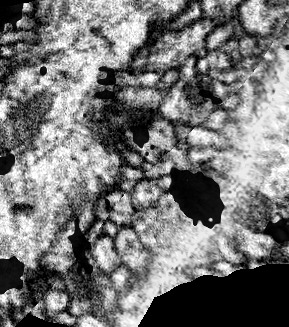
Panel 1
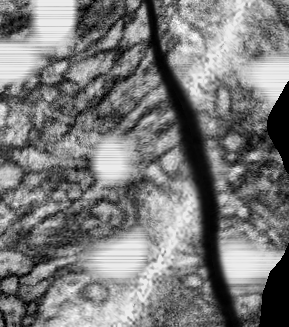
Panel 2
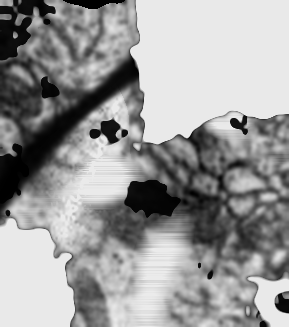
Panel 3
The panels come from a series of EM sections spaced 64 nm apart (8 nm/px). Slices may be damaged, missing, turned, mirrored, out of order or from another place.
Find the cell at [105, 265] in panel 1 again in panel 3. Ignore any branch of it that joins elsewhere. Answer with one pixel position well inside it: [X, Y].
[241, 206]

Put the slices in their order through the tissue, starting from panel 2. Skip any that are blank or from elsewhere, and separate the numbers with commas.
2, 1, 3

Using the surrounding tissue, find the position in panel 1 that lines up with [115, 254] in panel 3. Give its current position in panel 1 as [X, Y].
[53, 160]

